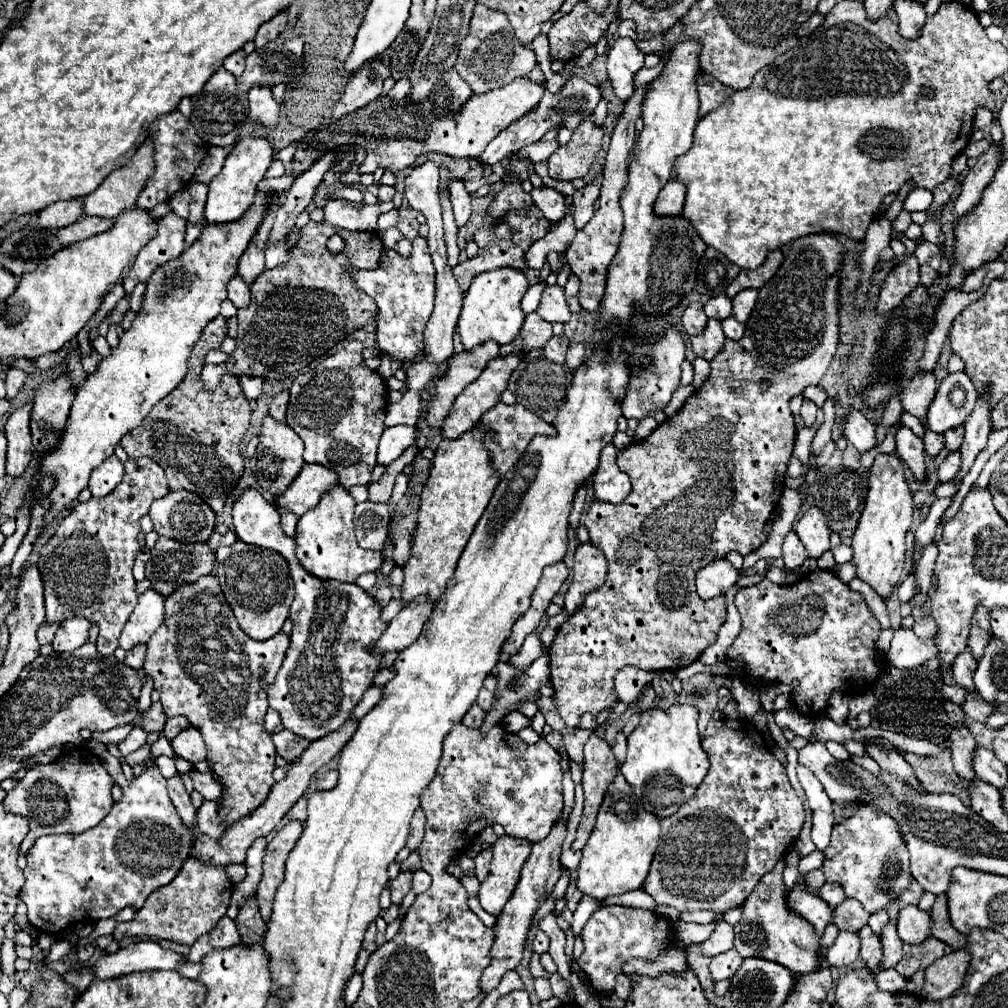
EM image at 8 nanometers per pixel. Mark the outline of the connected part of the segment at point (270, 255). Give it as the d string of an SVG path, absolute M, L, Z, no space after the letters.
M293 228L293 230L287 234L289 240L283 240L283 242L279 242L279 244L275 244L275 246L269 246L269 248L265 250L265 264L267 264L267 268L275 268L277 264L287 262L289 248L297 242L297 236L299 236L299 228Z

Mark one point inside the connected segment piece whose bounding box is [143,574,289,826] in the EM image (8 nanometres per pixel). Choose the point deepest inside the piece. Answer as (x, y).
(205, 667)

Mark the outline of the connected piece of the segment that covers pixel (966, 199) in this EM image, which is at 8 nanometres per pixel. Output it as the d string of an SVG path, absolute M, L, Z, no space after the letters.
M991 144L991 148L979 156L977 164L973 168L967 170L967 174L961 180L961 194L955 200L953 206L953 214L957 220L961 220L963 216L967 216L969 212L973 212L979 202L981 202L981 194L987 188L987 184L991 182L995 170L999 164L995 164L995 148L997 144Z

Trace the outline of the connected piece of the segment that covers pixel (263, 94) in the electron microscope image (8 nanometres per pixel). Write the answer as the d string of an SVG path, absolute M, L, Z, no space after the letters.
M251 88L251 92L247 96L249 96L249 118L261 122L267 128L277 126L281 108L273 100L271 90L269 88Z

